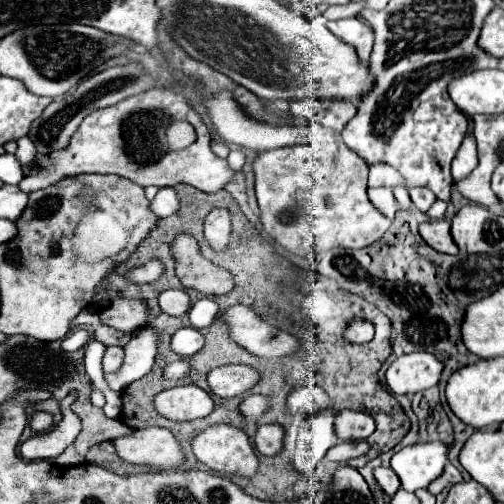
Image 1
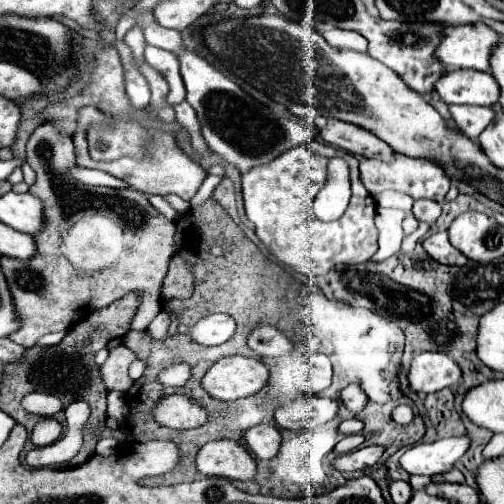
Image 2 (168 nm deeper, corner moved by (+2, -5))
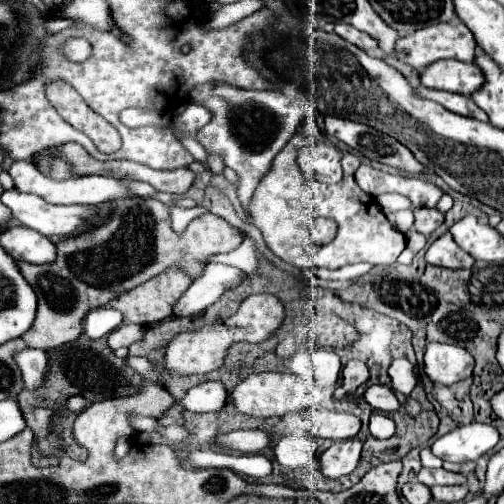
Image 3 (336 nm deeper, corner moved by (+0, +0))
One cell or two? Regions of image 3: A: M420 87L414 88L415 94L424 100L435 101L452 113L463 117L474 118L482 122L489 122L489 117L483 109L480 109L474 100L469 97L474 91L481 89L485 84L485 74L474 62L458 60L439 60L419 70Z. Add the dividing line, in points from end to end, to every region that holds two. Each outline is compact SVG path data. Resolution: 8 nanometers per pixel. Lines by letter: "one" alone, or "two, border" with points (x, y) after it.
A: two, border (421, 86), (450, 90), (468, 96)

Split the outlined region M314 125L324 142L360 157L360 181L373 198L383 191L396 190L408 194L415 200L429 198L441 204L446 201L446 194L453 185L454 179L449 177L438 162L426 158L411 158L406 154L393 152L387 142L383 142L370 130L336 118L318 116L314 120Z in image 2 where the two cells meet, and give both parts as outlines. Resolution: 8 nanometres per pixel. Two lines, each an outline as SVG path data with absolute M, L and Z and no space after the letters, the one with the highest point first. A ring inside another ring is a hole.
M318 116L314 120L315 128L320 132L324 142L336 146L342 150L357 155L358 157L368 157L381 159L381 161L391 161L394 157L392 147L387 142L383 142L362 126Z
M397 151L394 152L391 161L361 157L359 159L359 171L360 181L373 198L383 191L396 190L408 194L415 200L429 198L429 200L442 204L446 201L446 194L454 183L453 177L449 177L444 167L438 162L426 158L411 158Z

